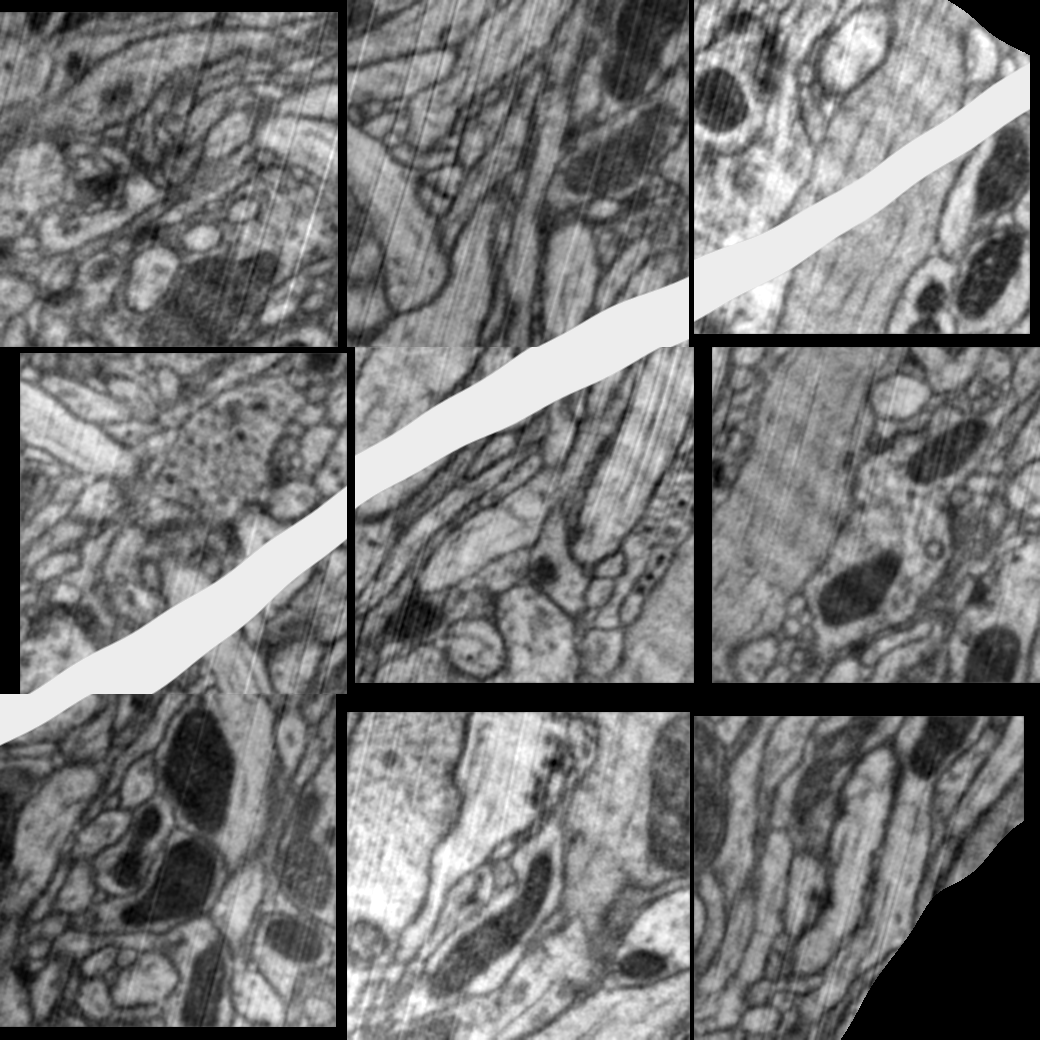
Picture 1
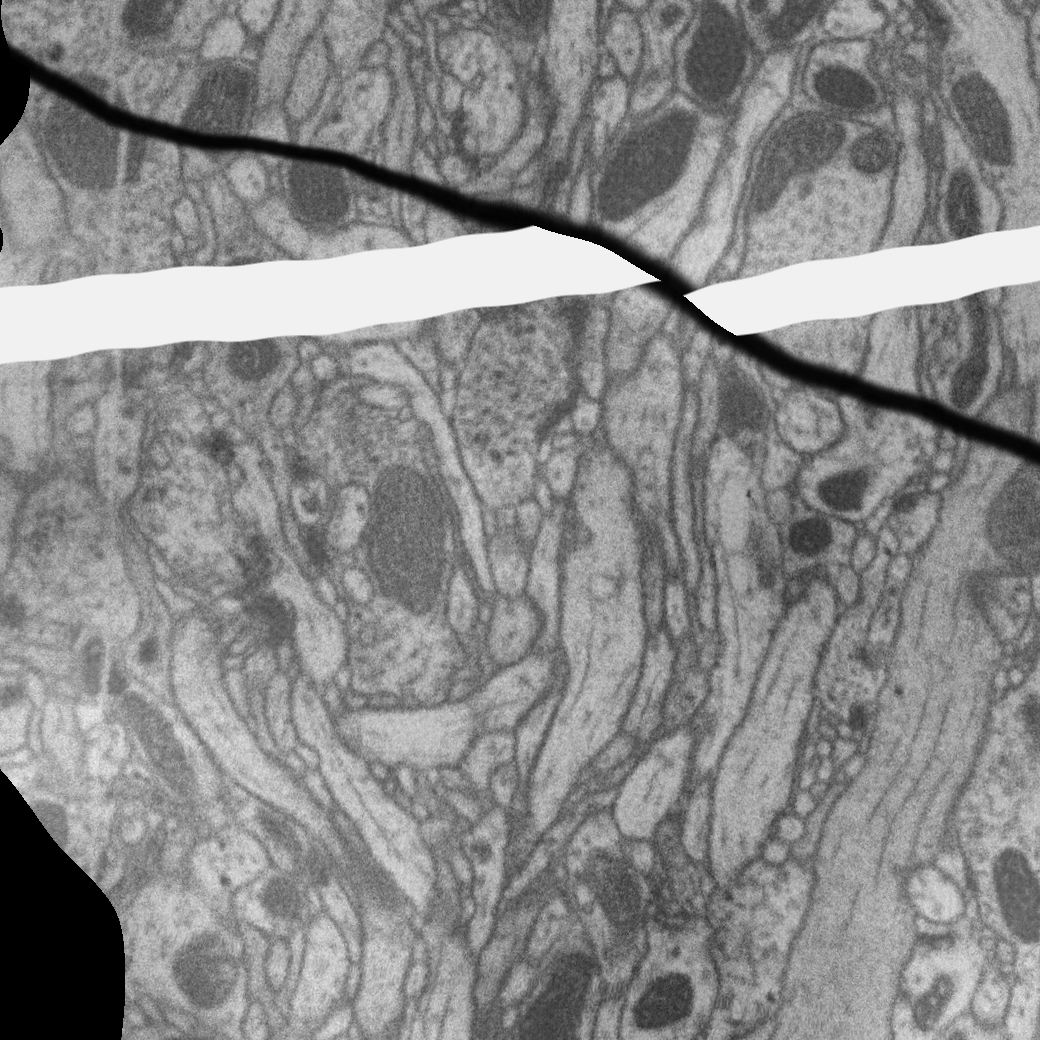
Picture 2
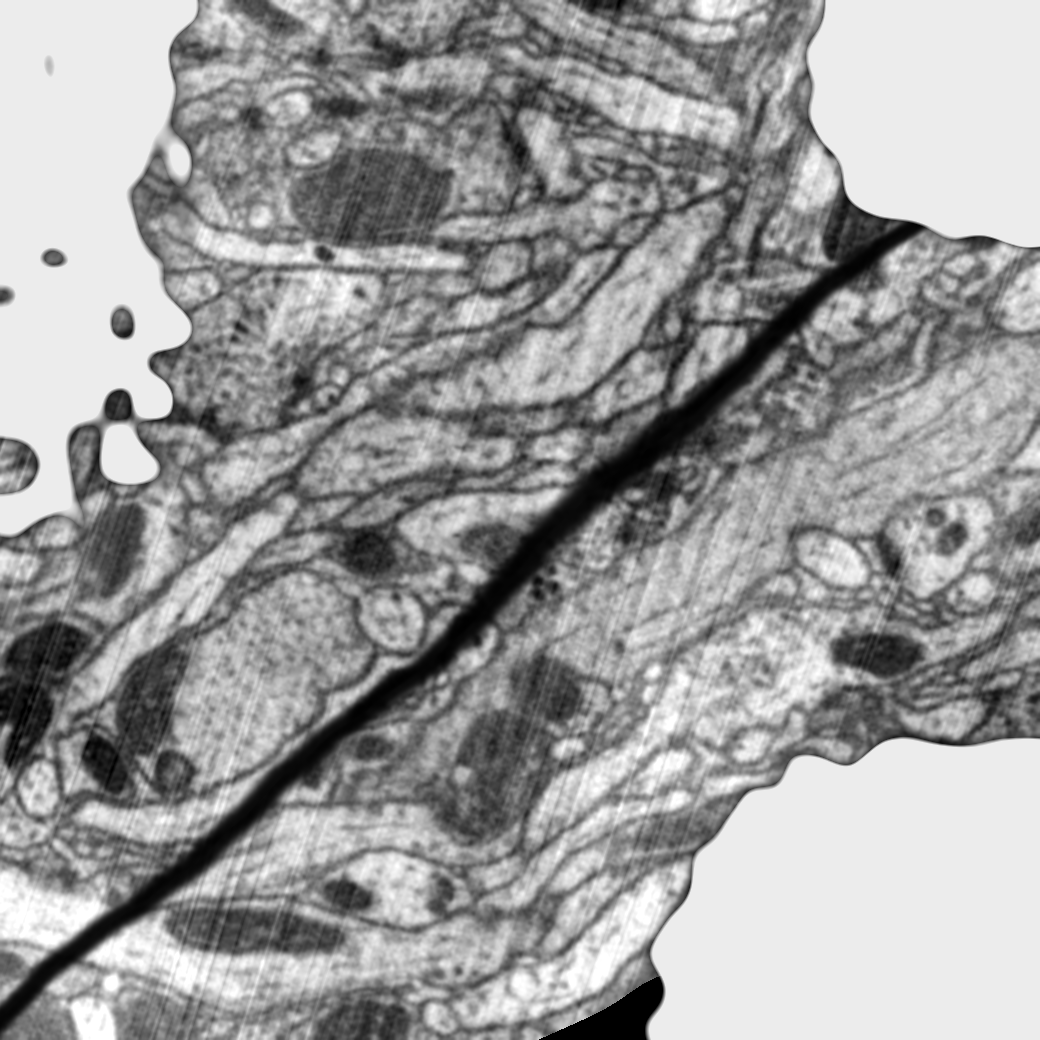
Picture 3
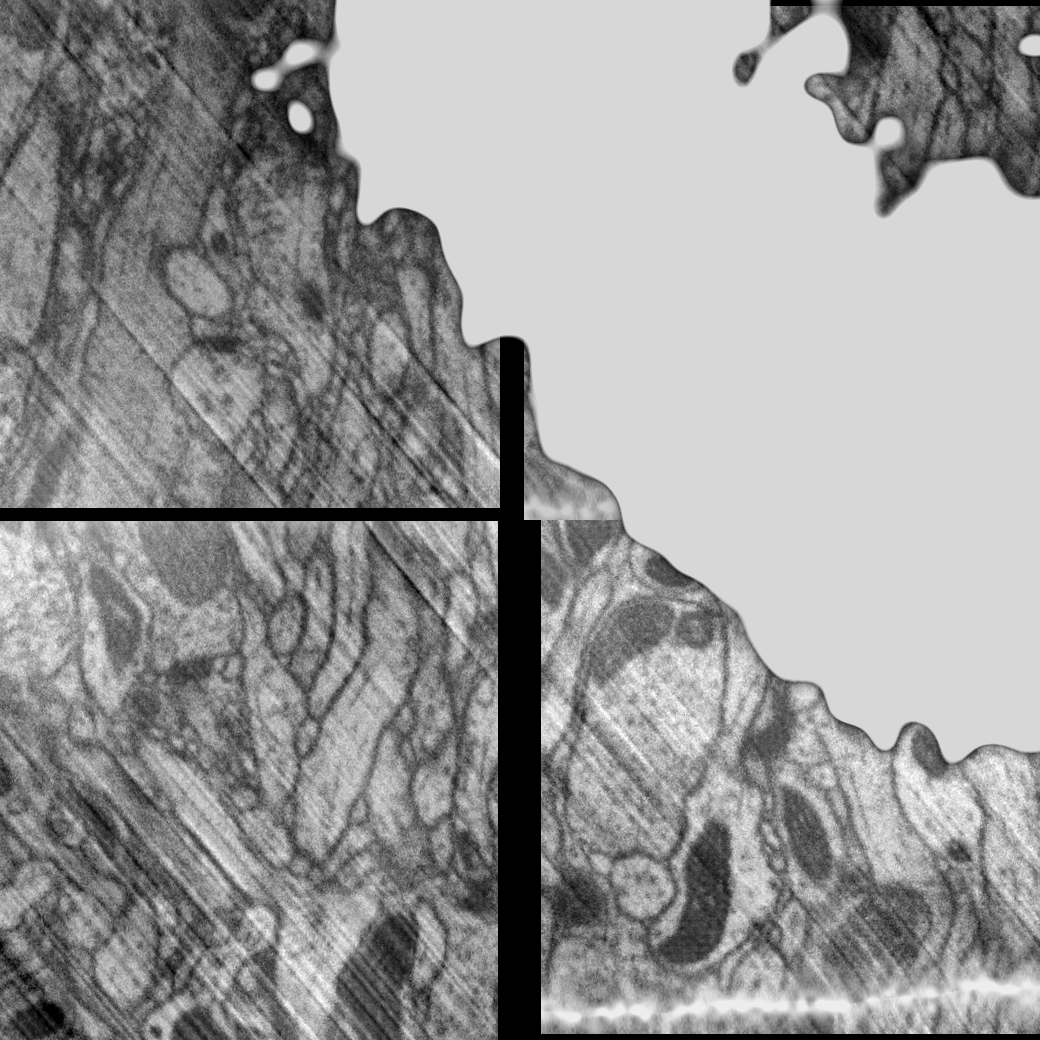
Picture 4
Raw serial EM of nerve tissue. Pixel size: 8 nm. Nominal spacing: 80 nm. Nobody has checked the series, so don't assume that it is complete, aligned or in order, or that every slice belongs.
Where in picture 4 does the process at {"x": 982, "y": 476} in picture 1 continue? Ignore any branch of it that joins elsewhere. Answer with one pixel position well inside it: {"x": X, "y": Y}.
{"x": 389, "y": 351}

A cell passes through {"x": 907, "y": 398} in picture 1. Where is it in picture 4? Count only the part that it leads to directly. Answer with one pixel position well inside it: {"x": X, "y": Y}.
{"x": 192, "y": 281}

